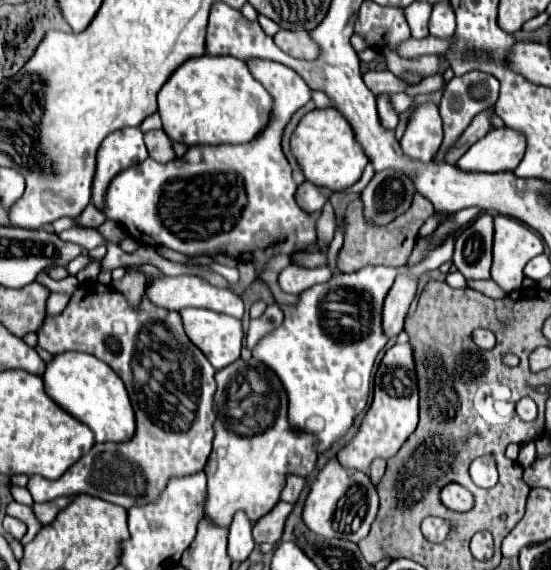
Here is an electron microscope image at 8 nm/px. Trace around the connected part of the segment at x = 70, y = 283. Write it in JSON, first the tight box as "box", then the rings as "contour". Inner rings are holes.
{"box":[38,273,80,295],"contour":[[[44,273],[38,275],[38,281],[44,283],[50,291],[60,291],[60,293],[66,293],[66,295],[74,295],[76,287],[80,285],[76,277],[66,277],[64,281],[54,281],[54,279],[50,279],[50,277],[44,275]]]}

